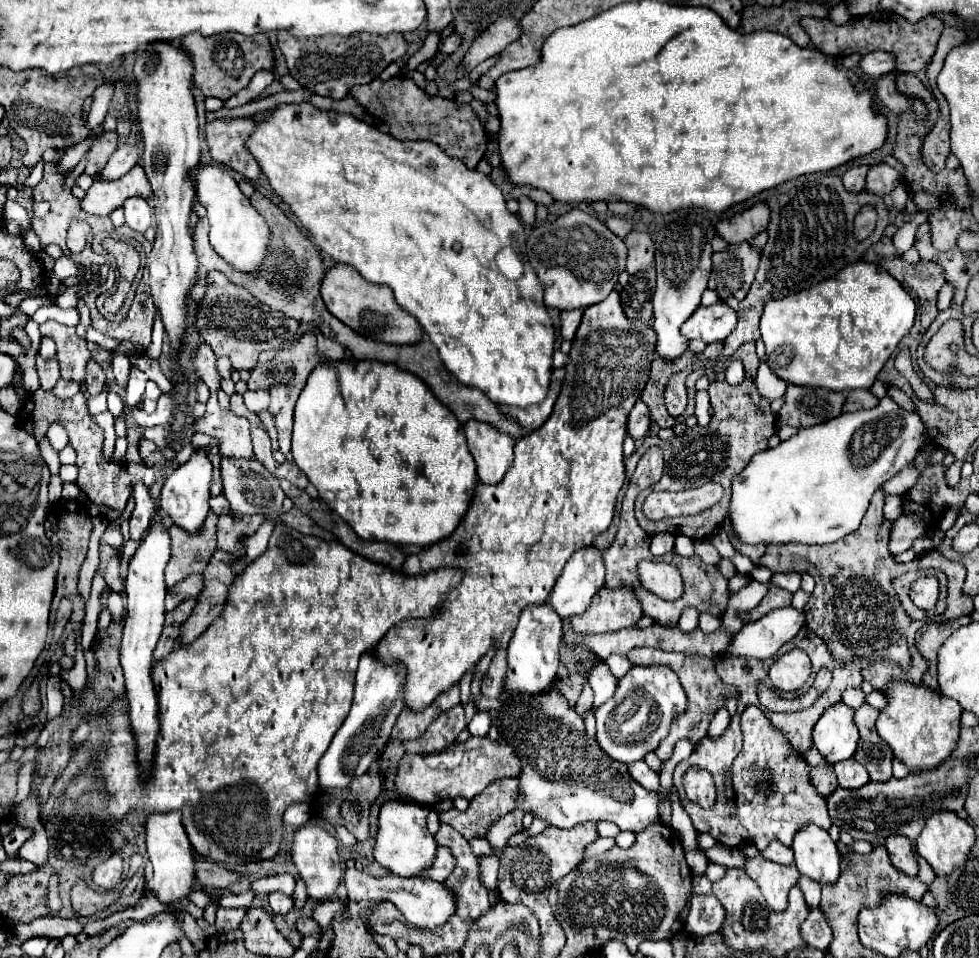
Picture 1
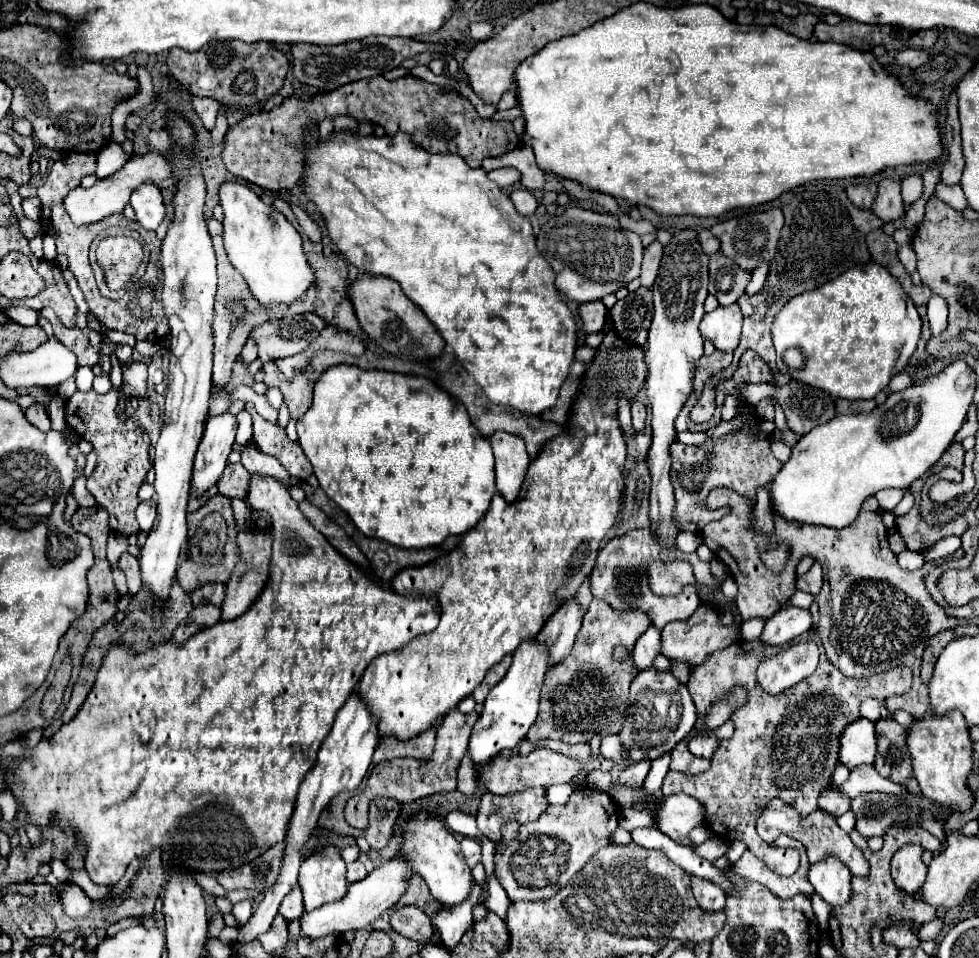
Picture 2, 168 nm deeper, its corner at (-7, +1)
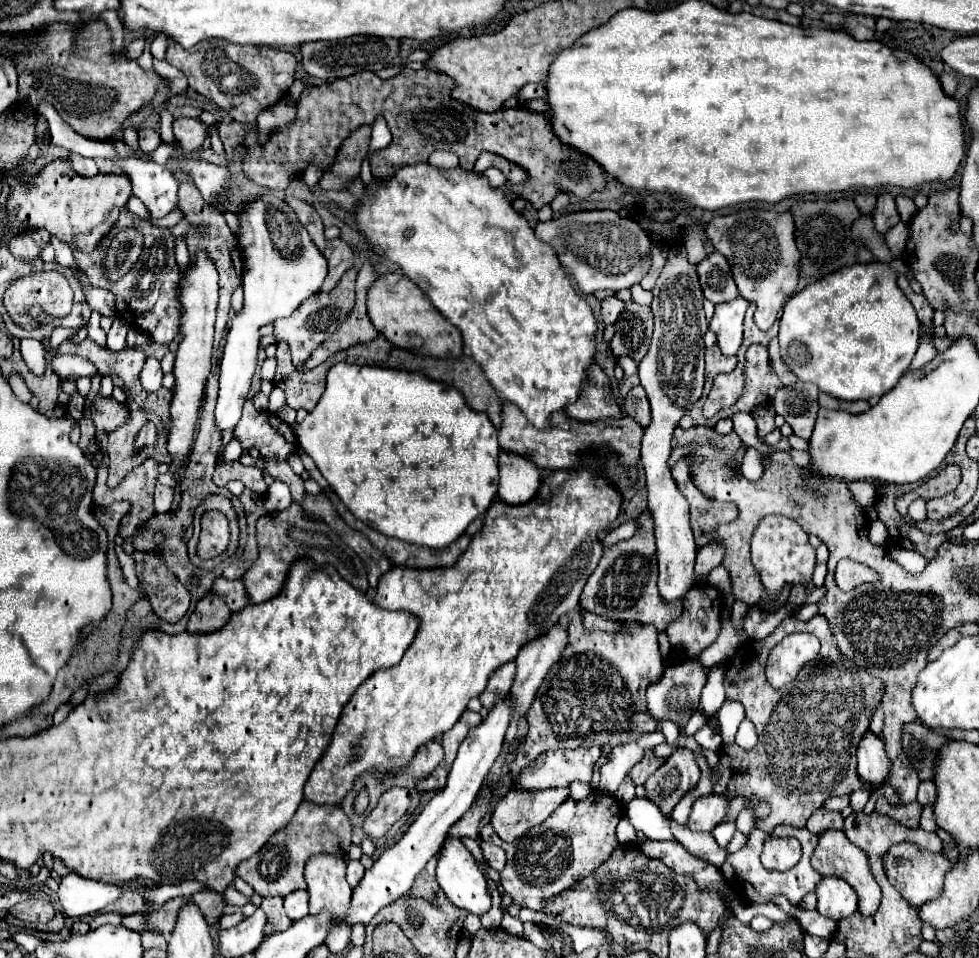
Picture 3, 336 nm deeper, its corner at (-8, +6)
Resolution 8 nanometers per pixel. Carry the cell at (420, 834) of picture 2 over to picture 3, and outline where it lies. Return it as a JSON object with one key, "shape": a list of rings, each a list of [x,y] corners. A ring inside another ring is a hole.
{"shape":[[[447,837],[441,851],[439,851],[439,859],[437,859],[437,883],[441,885],[443,893],[447,895],[447,899],[469,911],[475,915],[483,915],[491,909],[491,895],[487,893],[487,881],[483,877],[483,873],[479,871],[473,855],[467,851],[467,847],[457,839],[457,837]]]}

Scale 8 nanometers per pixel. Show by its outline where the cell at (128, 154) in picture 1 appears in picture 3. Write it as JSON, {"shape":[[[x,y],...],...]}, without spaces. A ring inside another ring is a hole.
{"shape":[[[175,119],[173,133],[185,151],[193,151],[201,147],[203,139],[207,137],[207,127],[199,119]]]}

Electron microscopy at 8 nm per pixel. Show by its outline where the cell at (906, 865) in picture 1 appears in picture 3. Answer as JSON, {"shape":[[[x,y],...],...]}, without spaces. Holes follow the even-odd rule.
{"shape":[[[905,841],[893,845],[887,851],[887,859],[883,859],[883,861],[885,861],[887,879],[913,907],[921,907],[921,903],[925,903],[925,899],[931,899],[933,895],[941,893],[943,875],[951,867],[951,861],[943,853],[931,853],[915,843],[905,843]]]}

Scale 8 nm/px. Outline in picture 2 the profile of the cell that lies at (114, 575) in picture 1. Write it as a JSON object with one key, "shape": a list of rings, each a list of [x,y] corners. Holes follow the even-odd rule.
{"shape":[[[126,552],[126,554],[122,554],[122,558],[120,558],[120,568],[124,570],[124,574],[126,574],[126,578],[128,578],[128,590],[130,590],[130,594],[138,592],[140,586],[142,586],[138,560]]]}

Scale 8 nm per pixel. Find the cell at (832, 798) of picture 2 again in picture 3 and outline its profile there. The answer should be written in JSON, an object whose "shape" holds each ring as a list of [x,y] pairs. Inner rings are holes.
{"shape":[[[821,807],[821,809],[817,809],[813,815],[811,815],[811,819],[807,821],[807,829],[809,831],[813,831],[815,835],[819,835],[819,831],[825,831],[825,829],[841,829],[843,827],[843,817],[841,817],[841,813],[837,813],[837,811],[825,811],[825,807]]]}

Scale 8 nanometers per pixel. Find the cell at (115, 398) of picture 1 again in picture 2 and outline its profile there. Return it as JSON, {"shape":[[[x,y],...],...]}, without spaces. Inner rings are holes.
{"shape":[[[146,500],[138,506],[136,510],[136,518],[138,518],[138,524],[140,524],[140,530],[144,532],[150,532],[152,528],[152,522],[154,522],[154,516],[156,516],[156,504],[152,500]]]}

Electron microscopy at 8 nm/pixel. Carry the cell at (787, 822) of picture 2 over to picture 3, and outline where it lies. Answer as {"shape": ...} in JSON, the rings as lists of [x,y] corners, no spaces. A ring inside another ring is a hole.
{"shape":[[[827,829],[819,835],[819,843],[817,849],[813,853],[813,861],[811,865],[821,873],[821,875],[835,875],[841,877],[845,881],[851,883],[851,887],[855,887],[857,895],[859,895],[859,911],[863,915],[873,915],[873,911],[877,911],[879,901],[881,901],[881,889],[877,885],[877,881],[871,875],[871,867],[869,867],[869,859],[865,855],[865,851],[861,851],[857,845],[853,845],[843,831],[839,829]]]}

